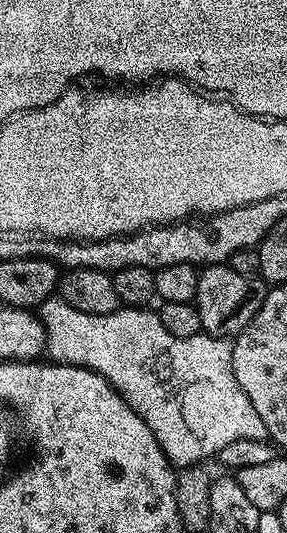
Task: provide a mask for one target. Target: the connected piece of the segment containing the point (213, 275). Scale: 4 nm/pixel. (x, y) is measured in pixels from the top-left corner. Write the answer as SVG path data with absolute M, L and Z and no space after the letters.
M229 263L207 265L198 272L195 304L202 330L210 337L236 339L245 330L247 323L255 319L259 307L263 307L263 299L267 292L266 282L260 276L248 277L231 266Z

